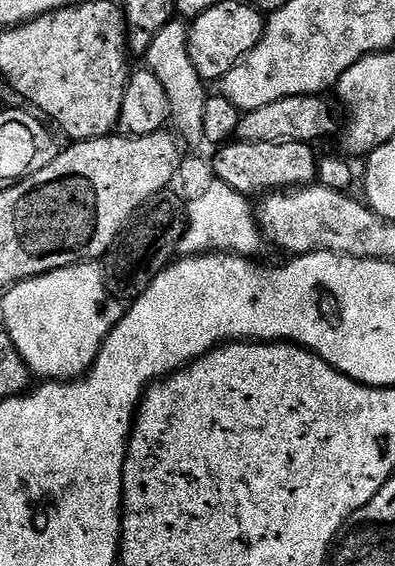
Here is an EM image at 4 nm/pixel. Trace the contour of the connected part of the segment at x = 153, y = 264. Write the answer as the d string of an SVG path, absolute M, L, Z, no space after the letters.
M163 192L147 200L130 217L128 224L124 224L124 228L118 233L110 249L106 251L100 269L106 279L106 289L110 291L113 297L119 300L133 300L137 298L138 295L148 289L158 273L175 261L178 254L178 245L186 231L186 212L188 206L185 201L181 202L176 195L170 193Z

